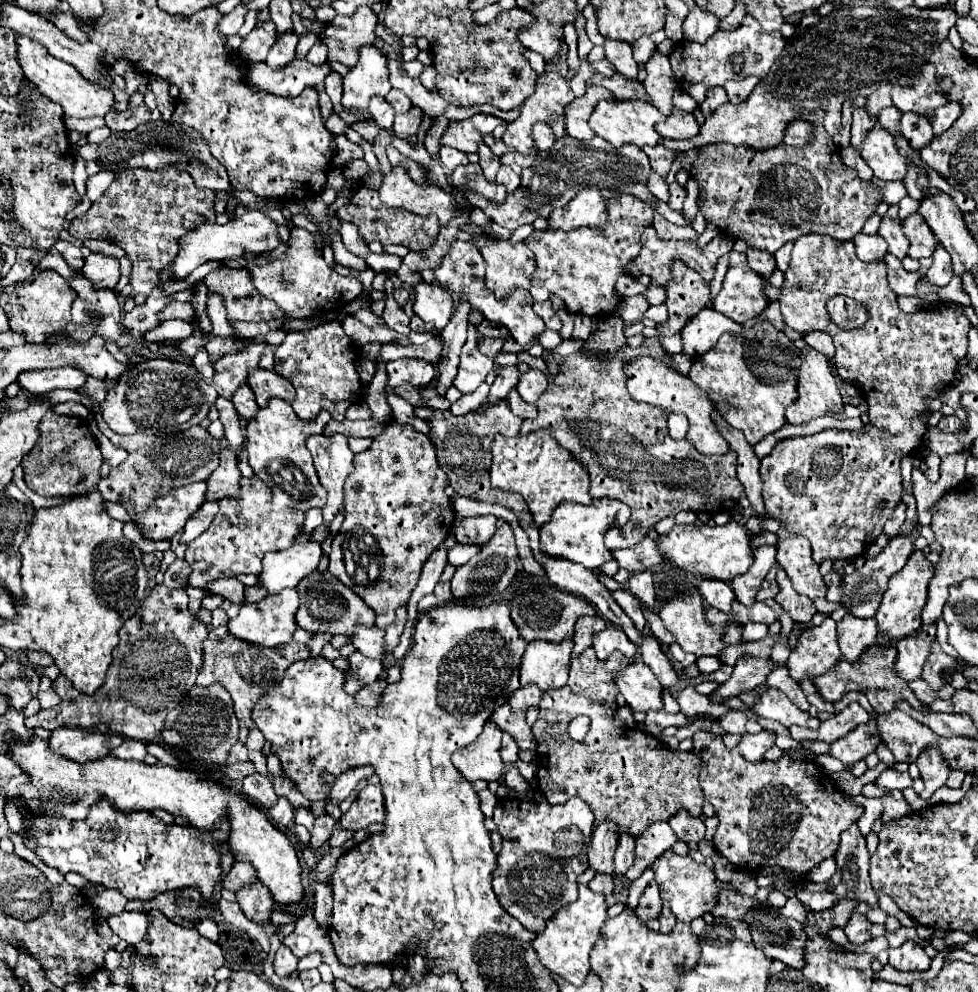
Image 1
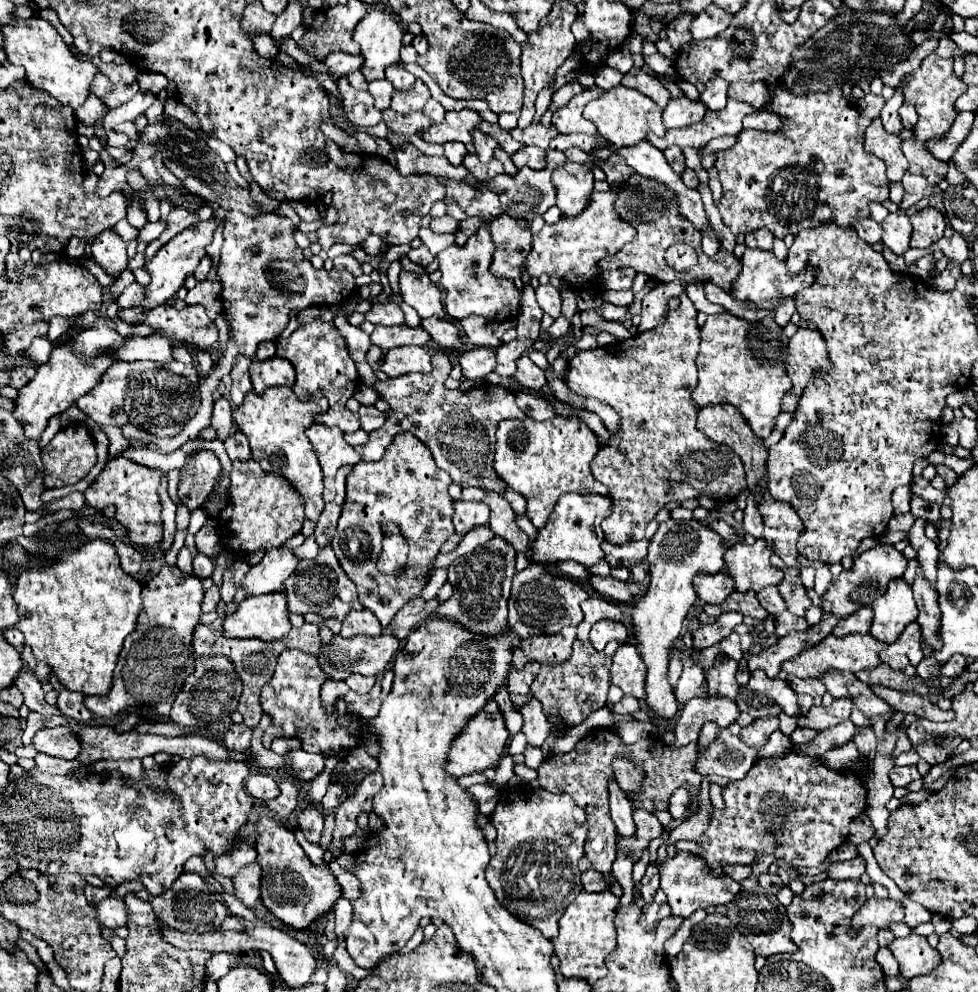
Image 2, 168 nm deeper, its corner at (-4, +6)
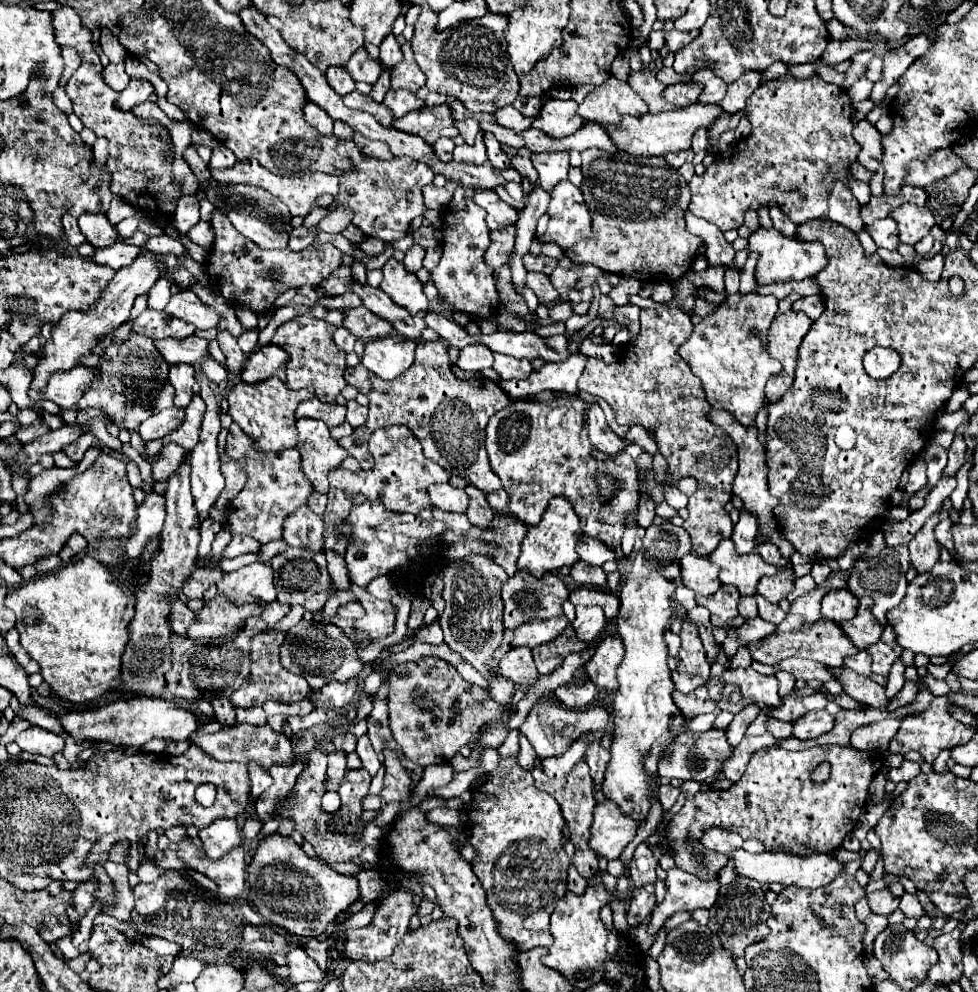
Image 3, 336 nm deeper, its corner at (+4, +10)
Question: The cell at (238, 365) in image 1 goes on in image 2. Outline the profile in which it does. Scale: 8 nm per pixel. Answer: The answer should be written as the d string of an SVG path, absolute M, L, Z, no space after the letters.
M227 212L223 218L223 236L225 242L221 248L221 262L217 266L217 274L223 284L223 312L233 326L233 340L239 354L251 360L255 360L259 342L273 340L283 332L291 310L299 312L307 306L339 304L355 290L353 276L347 270L313 268L293 240L289 218L279 214L249 218L243 212Z

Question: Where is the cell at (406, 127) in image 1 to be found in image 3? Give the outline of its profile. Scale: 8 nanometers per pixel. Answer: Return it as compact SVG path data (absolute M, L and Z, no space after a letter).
M407 42L401 50L403 50L403 62L391 70L391 88L393 90L405 88L417 92L419 88L425 86L425 74L421 72L421 68L417 68L411 44Z

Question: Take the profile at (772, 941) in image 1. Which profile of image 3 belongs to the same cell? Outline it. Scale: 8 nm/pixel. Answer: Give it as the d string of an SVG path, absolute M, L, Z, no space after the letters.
M737 876L731 886L721 886L717 902L709 908L711 918L709 918L707 926L713 928L717 932L717 936L721 936L721 942L725 944L725 948L731 950L735 958L739 958L745 954L747 946L769 936L769 926L767 926L769 912L771 912L771 906L765 902L761 884L757 880Z

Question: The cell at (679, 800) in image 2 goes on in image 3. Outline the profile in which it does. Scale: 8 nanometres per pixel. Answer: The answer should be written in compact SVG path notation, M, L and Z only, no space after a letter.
M659 786L659 800L663 804L663 810L671 810L677 796L679 796L679 788L675 788L675 786Z

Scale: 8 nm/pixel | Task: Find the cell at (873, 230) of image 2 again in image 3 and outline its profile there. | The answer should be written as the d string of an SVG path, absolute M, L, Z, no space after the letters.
M837 184L837 188L833 188L833 196L829 196L829 218L851 228L853 232L859 232L863 230L863 220L859 212L861 204L851 194L851 190L841 188L841 184Z

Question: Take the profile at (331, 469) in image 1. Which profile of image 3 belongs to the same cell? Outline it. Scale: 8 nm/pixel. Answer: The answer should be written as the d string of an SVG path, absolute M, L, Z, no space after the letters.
M301 418L297 420L299 430L299 454L303 458L303 472L309 476L315 492L327 494L327 472L337 468L349 454L337 444L337 440L329 434L329 428L321 420Z

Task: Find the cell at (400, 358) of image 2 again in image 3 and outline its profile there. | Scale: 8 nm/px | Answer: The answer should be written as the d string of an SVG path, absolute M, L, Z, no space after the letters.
M401 334L387 336L385 340L369 340L361 364L383 380L393 380L415 362L415 340Z

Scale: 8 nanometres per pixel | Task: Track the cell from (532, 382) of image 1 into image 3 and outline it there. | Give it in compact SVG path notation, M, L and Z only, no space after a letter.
M495 354L495 364L493 368L499 372L503 380L525 380L533 372L529 360L521 360L509 354Z

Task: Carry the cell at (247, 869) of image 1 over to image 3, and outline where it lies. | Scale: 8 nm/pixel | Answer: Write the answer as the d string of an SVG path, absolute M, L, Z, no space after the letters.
M215 820L209 828L199 832L203 850L211 860L219 860L229 854L233 848L241 846L241 834L235 820Z

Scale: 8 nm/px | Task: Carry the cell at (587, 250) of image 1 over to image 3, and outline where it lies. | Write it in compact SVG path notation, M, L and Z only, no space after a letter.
M563 180L557 188L553 188L547 214L549 226L547 232L537 238L539 244L555 242L563 252L567 252L577 242L595 236L593 218L583 200L583 192L569 180Z

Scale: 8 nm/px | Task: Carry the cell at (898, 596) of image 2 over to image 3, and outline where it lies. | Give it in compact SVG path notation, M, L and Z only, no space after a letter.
M865 596L863 600L859 600L857 616L853 620L841 624L841 628L845 628L845 632L849 632L849 636L853 636L853 642L861 650L869 648L871 644L877 644L877 640L883 634L883 624L873 616L871 608L873 608L873 600L869 596Z

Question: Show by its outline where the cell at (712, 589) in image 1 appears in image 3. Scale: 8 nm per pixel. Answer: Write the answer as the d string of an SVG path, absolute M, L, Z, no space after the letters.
M689 554L689 556L685 556L681 560L681 580L683 580L683 584L689 590L693 590L699 596L711 596L721 586L721 582L719 582L719 568L713 566L707 558L701 560L701 556L693 556L693 554Z

